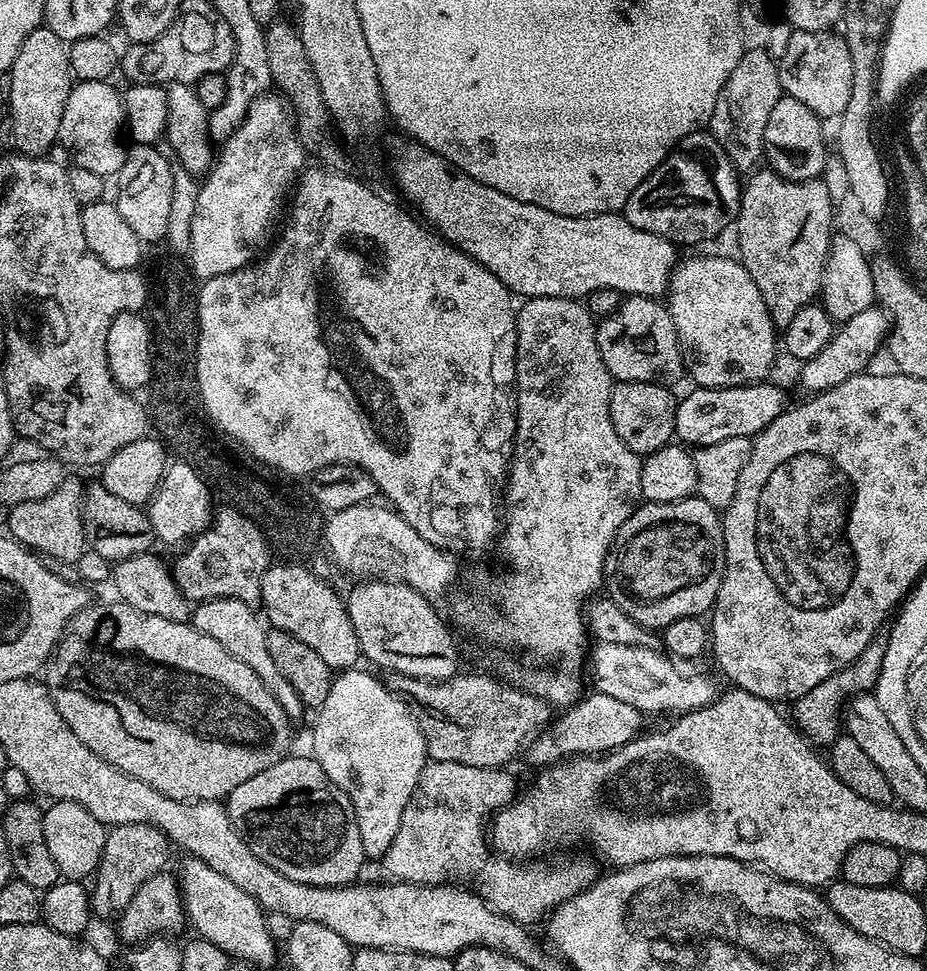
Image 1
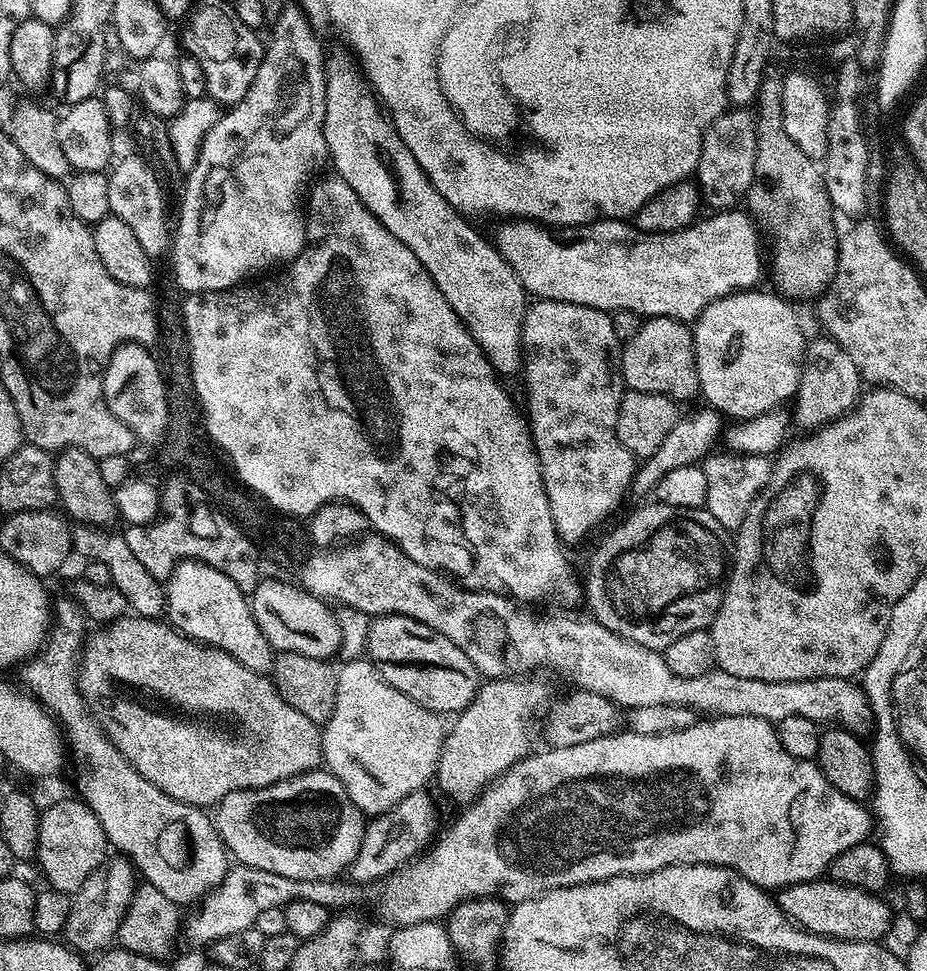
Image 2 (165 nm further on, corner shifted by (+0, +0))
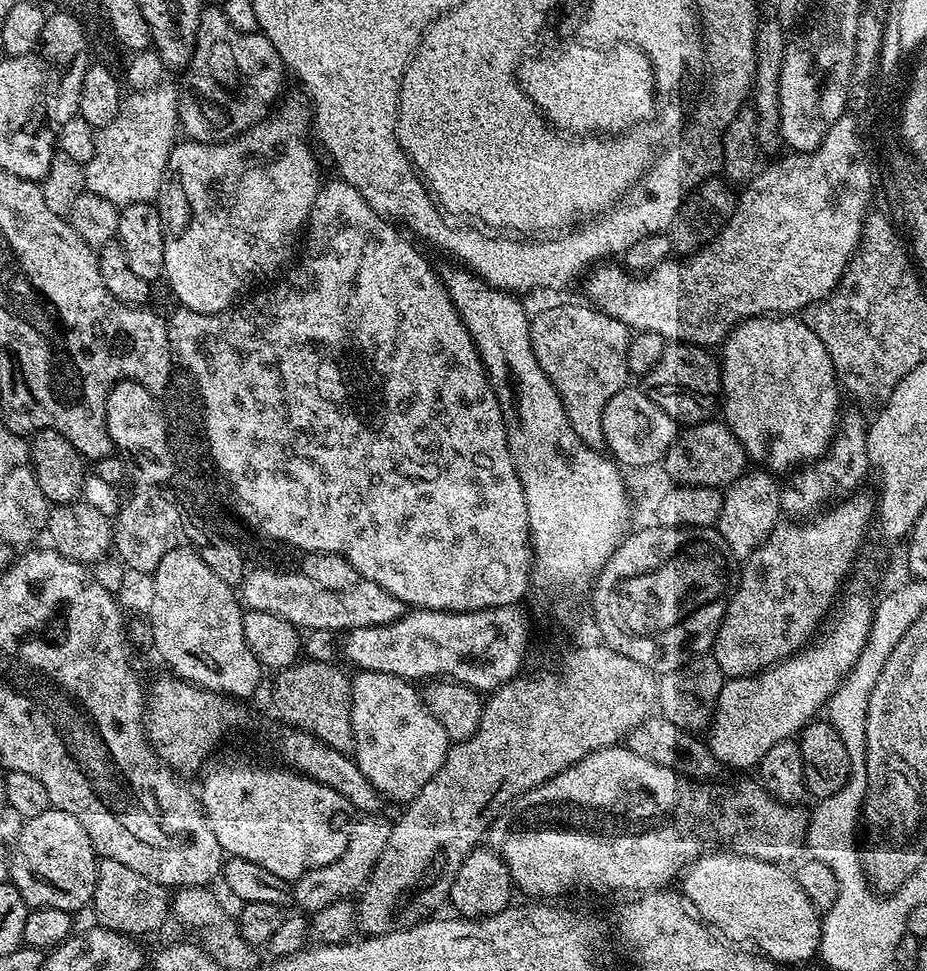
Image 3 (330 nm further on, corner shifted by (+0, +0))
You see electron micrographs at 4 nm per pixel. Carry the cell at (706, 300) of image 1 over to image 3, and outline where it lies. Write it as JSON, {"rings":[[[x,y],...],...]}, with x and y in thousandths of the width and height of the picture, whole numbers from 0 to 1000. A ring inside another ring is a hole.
{"rings":[[[847,323],[845,325],[814,325],[808,330],[800,331],[799,334],[795,334],[785,343],[785,347],[780,352],[779,361],[781,364],[776,364],[775,367],[777,403],[779,405],[779,433],[780,436],[785,438],[787,444],[794,448],[799,459],[803,460],[803,467],[806,468],[808,475],[812,479],[819,480],[821,483],[834,488],[843,488],[841,486],[848,485],[849,482],[855,481],[854,483],[858,483],[868,476],[885,473],[898,457],[908,427],[908,419],[906,420],[908,400],[902,389],[900,373],[895,373],[895,365],[891,365],[891,356],[887,356],[887,348],[882,348],[882,344],[878,344],[878,340],[874,340],[874,336],[869,336],[866,329],[860,327],[854,323]]]}

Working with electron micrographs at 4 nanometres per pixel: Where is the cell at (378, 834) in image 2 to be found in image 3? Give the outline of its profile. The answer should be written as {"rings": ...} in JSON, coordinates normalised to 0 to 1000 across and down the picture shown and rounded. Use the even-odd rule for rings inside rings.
{"rings":[[[393,838],[381,843],[378,867],[373,867],[373,875],[369,875],[369,880],[360,884],[360,888],[343,892],[339,896],[330,896],[330,900],[321,903],[314,911],[315,931],[324,934],[320,936],[325,940],[338,941],[357,930],[383,924],[400,904],[408,884],[412,884],[412,875],[416,875],[416,863],[421,863],[423,851],[424,846],[417,844],[414,838]]]}

